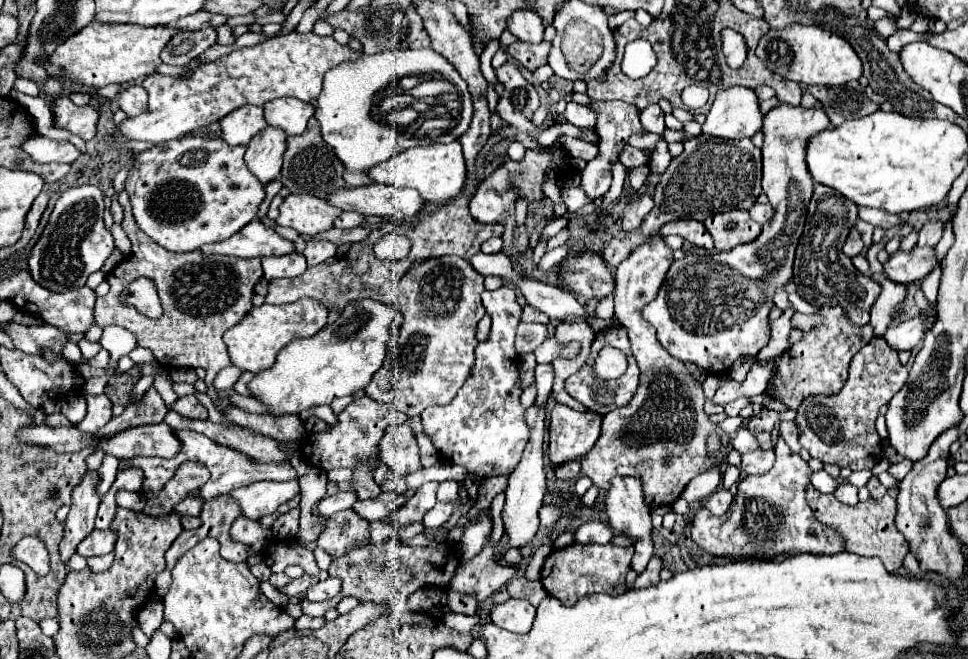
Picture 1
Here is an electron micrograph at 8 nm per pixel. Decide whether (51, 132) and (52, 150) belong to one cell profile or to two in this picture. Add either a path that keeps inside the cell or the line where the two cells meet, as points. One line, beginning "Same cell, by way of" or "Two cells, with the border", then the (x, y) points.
Two cells, with the border (35, 130), (40, 135), (43, 135), (48, 139), (53, 139), (54, 141), (69, 141), (70, 143), (72, 143), (72, 145), (78, 147), (82, 155)

